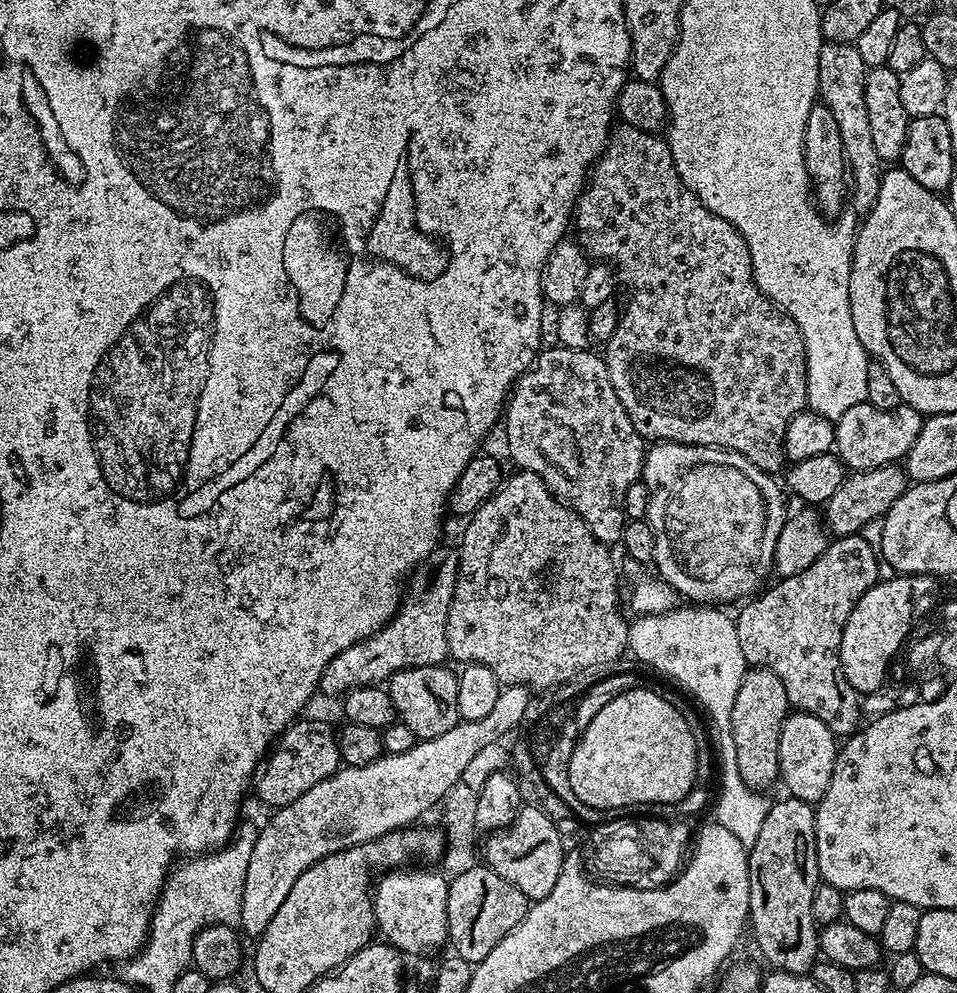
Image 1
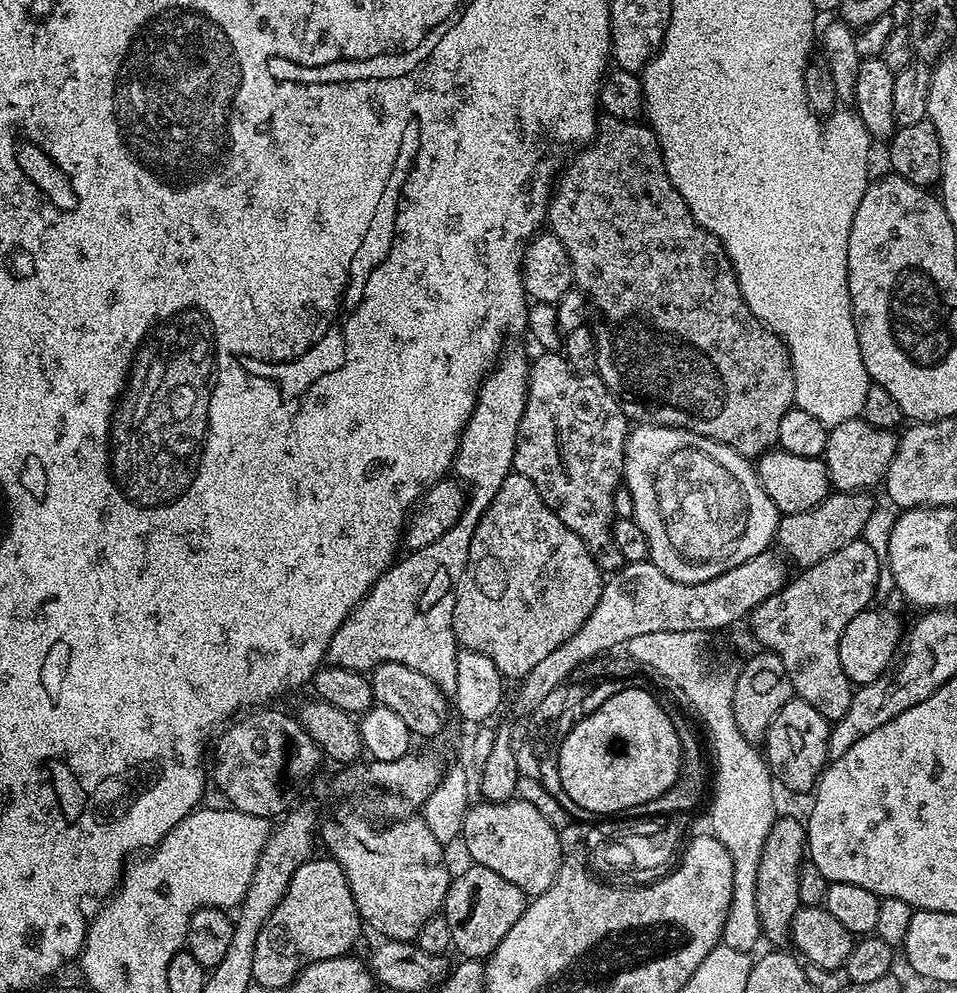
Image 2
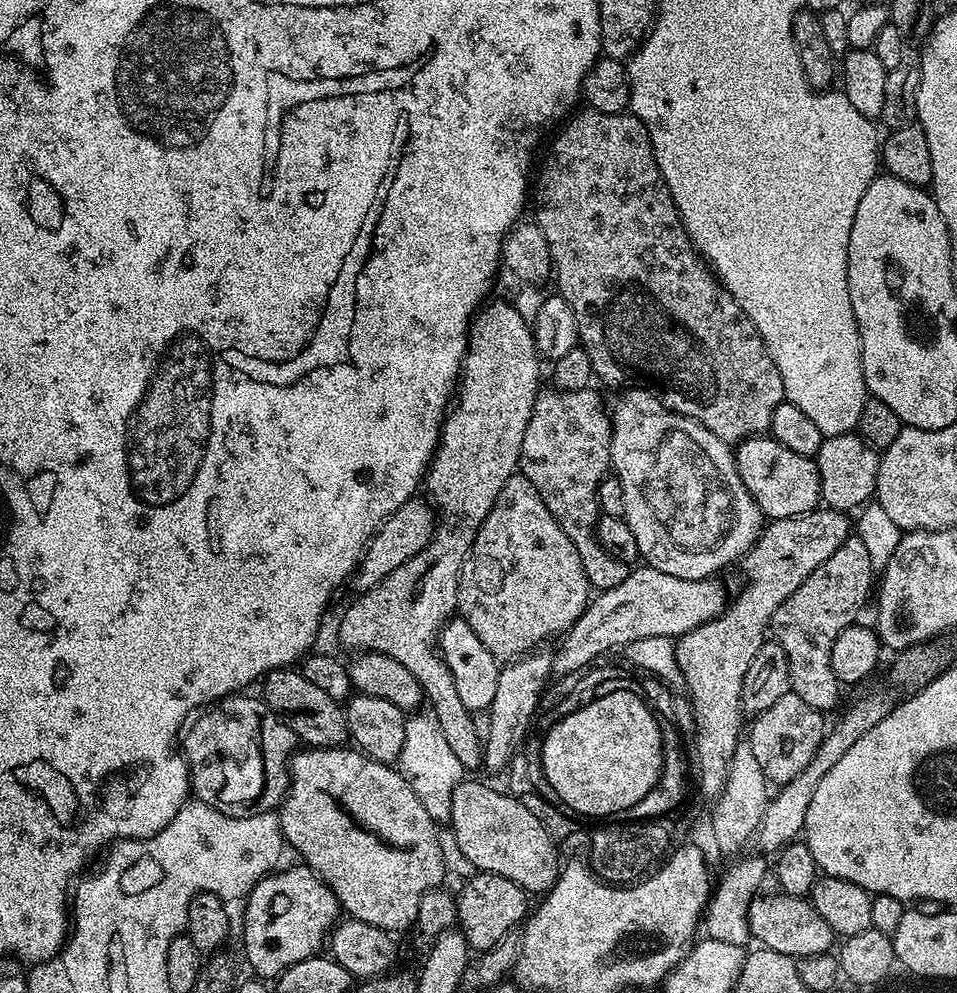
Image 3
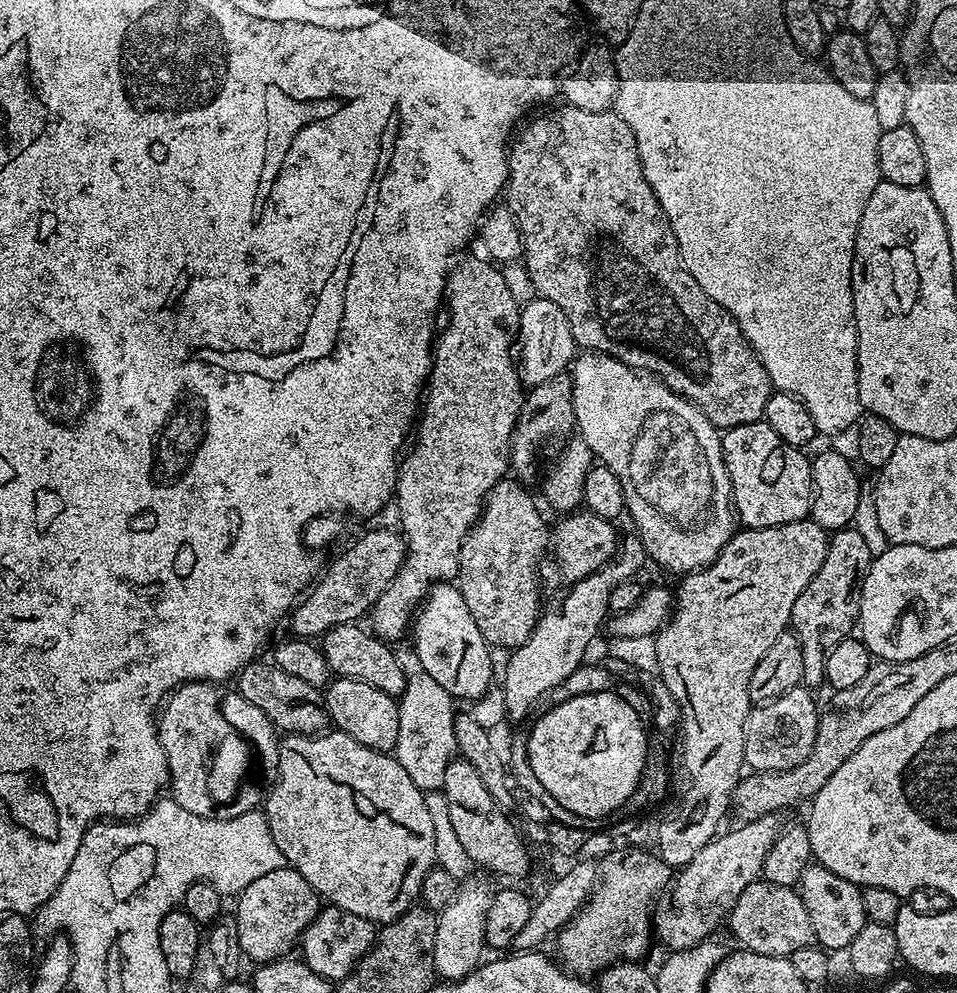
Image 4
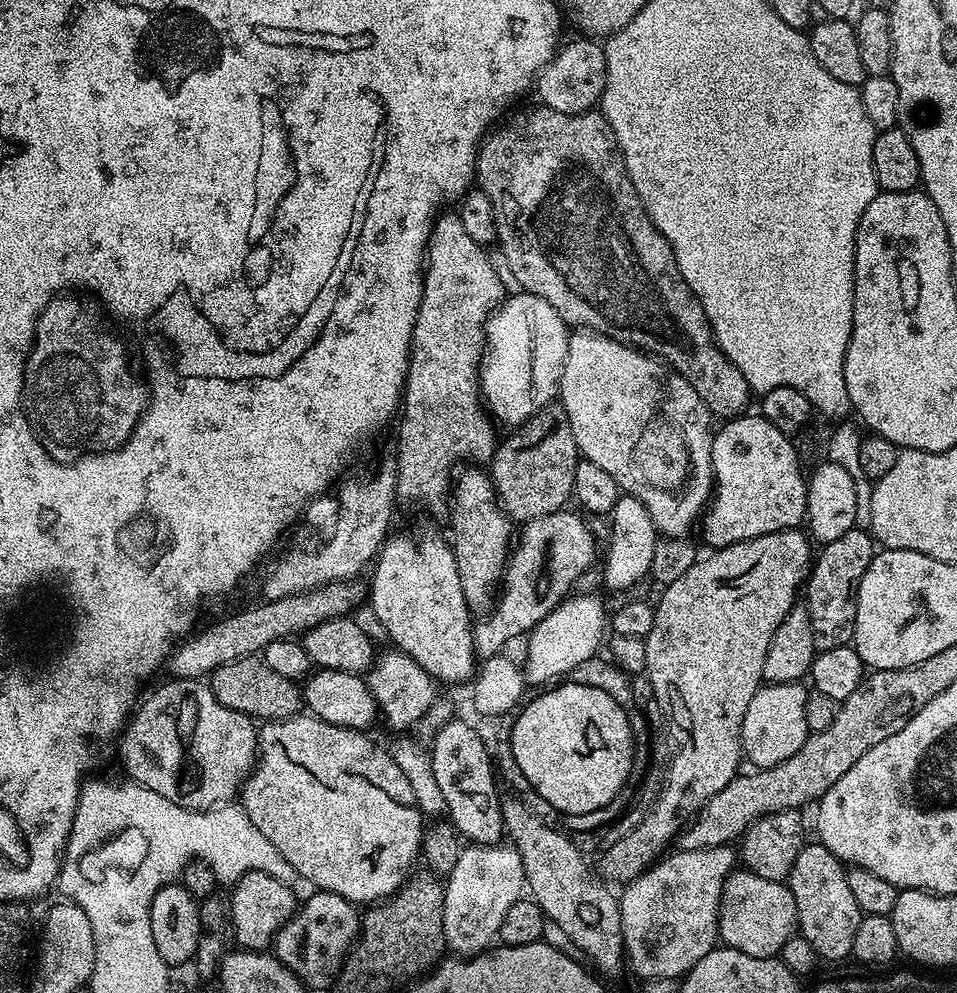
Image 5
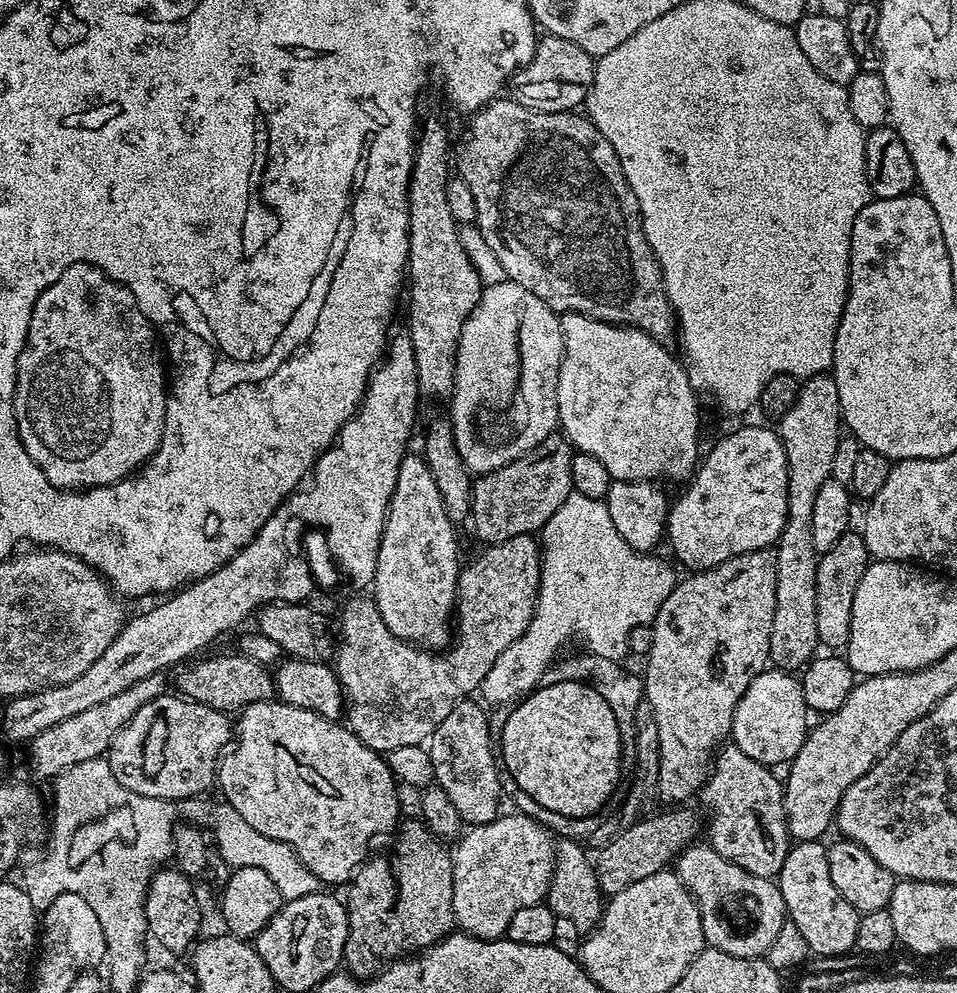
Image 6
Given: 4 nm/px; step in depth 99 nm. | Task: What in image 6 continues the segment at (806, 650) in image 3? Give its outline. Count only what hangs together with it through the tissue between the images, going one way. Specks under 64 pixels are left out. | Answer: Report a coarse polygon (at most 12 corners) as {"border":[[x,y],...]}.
{"border":[[849,530],[820,556],[818,638],[848,647],[854,594],[870,557]]}

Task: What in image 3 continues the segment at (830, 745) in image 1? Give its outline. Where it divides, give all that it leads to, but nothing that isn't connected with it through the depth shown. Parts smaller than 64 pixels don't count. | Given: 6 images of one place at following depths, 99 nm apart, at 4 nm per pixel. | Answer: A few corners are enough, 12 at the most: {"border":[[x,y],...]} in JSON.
{"border":[[788,691],[751,721],[746,743],[773,785],[789,784],[826,735]]}

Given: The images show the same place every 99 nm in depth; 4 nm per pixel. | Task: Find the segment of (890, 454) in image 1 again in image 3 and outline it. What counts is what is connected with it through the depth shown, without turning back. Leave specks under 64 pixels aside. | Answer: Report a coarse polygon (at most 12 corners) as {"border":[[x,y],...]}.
{"border":[[858,434],[825,436],[820,499],[851,513],[875,497],[880,456]]}

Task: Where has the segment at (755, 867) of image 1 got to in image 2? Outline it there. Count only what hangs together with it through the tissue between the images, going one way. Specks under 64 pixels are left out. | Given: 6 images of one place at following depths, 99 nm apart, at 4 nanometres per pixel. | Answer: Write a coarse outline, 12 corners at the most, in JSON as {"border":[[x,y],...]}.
{"border":[[781,815],[758,862],[758,918],[789,939],[806,860],[803,819]]}

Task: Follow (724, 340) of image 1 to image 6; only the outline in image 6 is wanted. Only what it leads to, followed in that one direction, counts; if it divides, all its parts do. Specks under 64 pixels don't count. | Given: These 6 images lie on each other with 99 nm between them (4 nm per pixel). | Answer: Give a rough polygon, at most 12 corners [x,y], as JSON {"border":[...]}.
{"border":[[579,111],[471,113],[454,168],[505,277],[678,328],[638,198]]}

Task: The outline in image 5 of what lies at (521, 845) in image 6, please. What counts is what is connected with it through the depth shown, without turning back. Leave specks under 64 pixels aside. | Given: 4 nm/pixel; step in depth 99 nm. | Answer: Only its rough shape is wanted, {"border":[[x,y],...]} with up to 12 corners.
{"border":[[511,843],[465,847],[446,876],[447,951],[491,949],[525,892]]}

